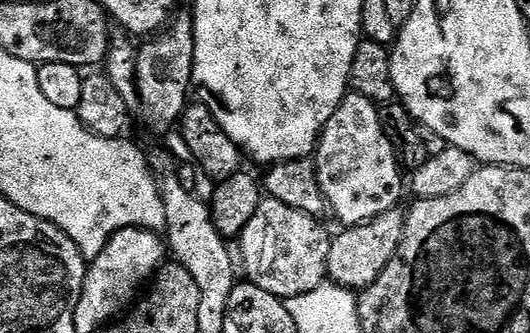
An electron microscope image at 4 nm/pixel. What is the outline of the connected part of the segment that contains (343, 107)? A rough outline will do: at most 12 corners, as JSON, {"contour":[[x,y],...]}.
{"contour":[[350,91],[315,149],[345,226],[398,207],[403,169],[378,105]]}

